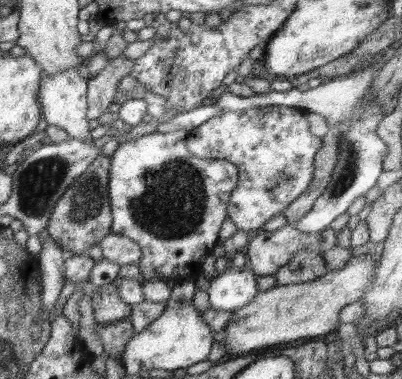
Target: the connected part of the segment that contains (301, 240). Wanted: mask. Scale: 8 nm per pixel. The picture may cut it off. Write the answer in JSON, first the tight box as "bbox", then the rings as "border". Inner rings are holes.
{"bbox":[245,224,322,276],"border":[[[289,224],[278,231],[261,230],[245,247],[246,268],[255,274],[274,276],[301,249],[322,252],[321,241],[321,234],[304,235]]]}

